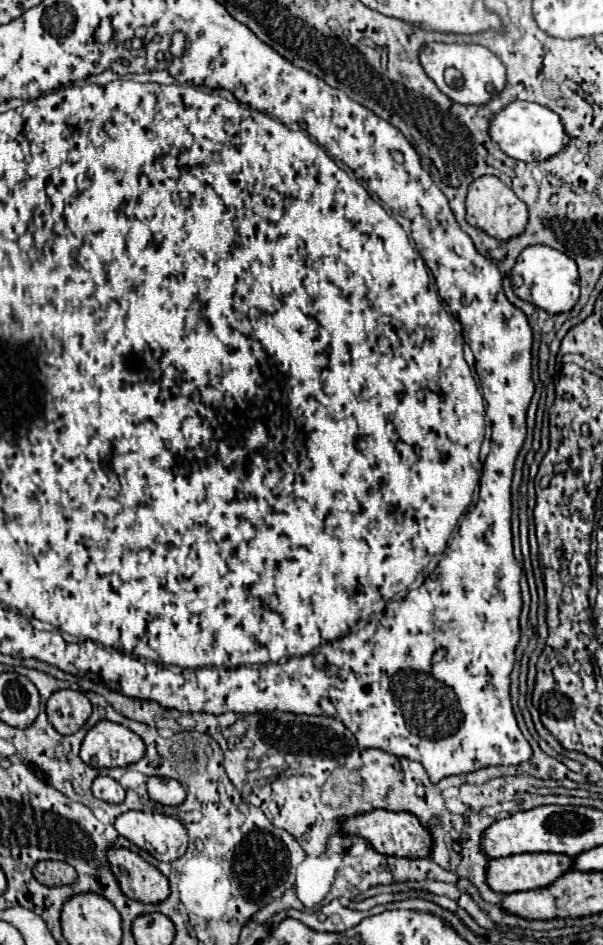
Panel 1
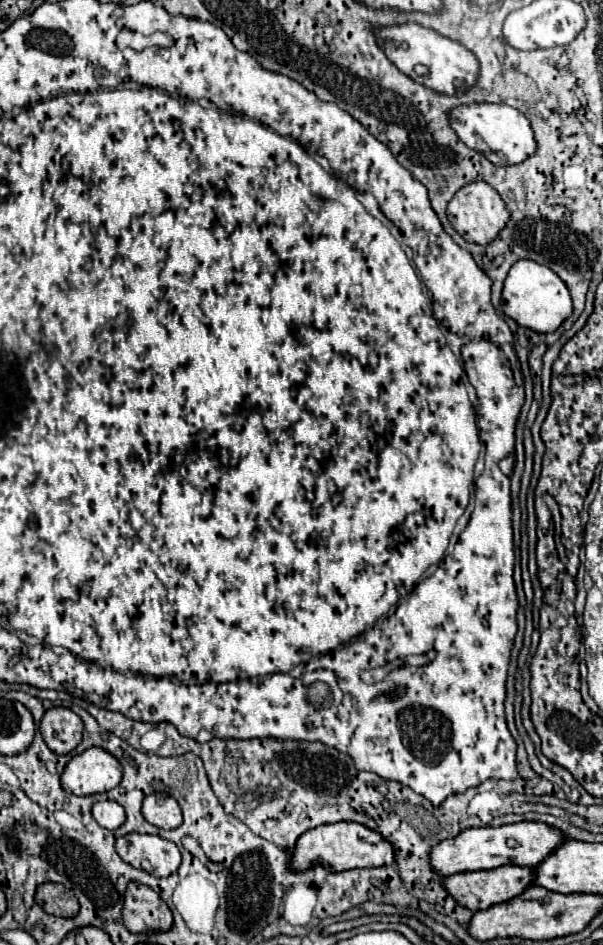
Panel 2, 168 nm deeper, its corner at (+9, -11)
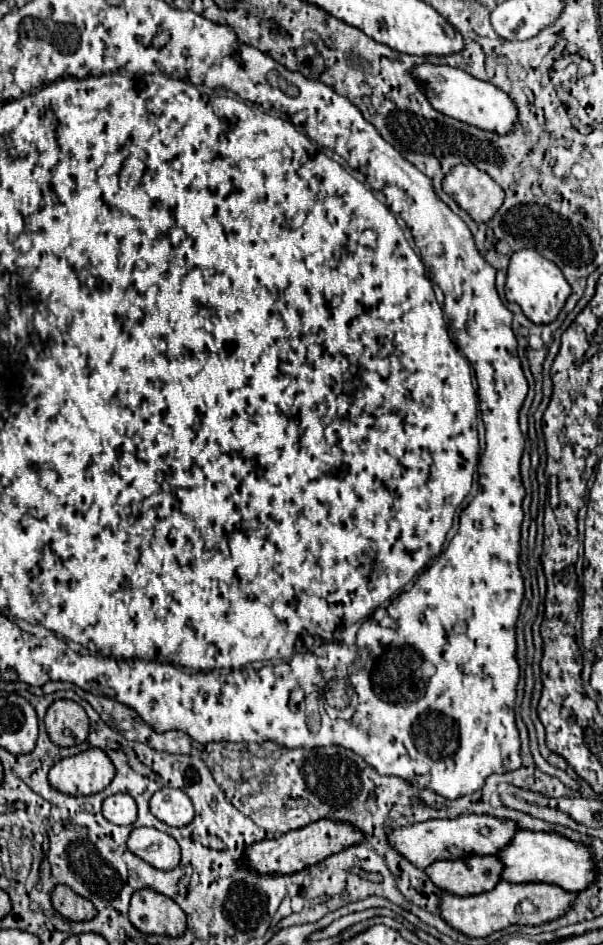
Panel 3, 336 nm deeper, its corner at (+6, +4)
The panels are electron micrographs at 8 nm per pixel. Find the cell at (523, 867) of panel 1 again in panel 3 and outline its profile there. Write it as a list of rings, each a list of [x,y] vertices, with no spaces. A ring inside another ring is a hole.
[[[471,855],[453,861],[435,861],[425,873],[441,891],[465,897],[491,891],[501,879],[501,869],[501,861],[493,855]]]

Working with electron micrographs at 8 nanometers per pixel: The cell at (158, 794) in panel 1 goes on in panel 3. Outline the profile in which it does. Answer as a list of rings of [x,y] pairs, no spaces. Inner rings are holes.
[[[169,787],[151,797],[151,813],[169,827],[185,827],[195,817],[191,799],[183,791]]]

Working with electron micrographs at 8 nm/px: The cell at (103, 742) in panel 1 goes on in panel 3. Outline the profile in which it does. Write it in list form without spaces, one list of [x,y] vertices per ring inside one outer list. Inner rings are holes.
[[[101,749],[57,761],[49,771],[49,785],[65,795],[93,795],[109,787],[115,777],[111,759]]]

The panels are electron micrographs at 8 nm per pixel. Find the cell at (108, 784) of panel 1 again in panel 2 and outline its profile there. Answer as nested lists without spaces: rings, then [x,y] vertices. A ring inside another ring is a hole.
[[[114,800],[94,802],[94,806],[92,806],[92,816],[94,816],[94,820],[96,820],[100,826],[104,826],[104,828],[108,828],[108,830],[114,830],[114,828],[122,826],[124,820],[126,820],[124,808],[122,808],[118,802],[114,802]]]

